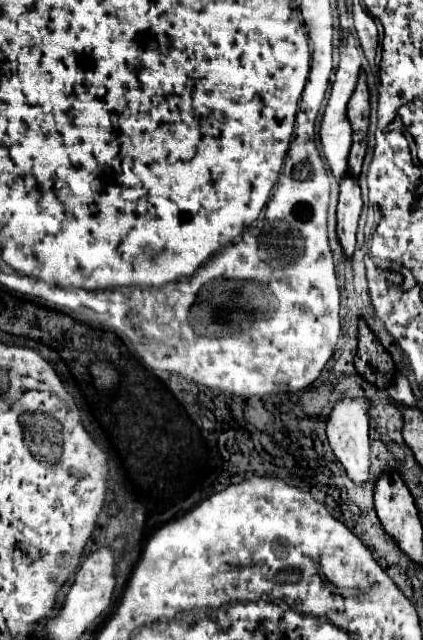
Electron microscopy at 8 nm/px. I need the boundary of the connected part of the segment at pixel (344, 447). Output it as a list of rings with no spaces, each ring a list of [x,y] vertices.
[[[343,398],[339,400],[327,418],[327,438],[337,456],[345,466],[349,478],[363,484],[369,476],[369,398]]]

